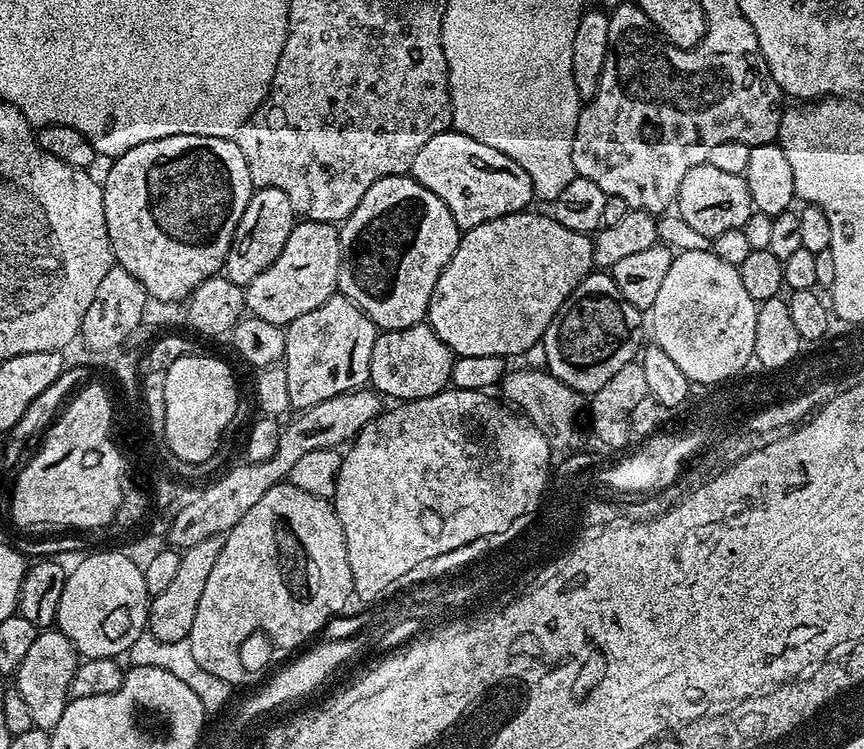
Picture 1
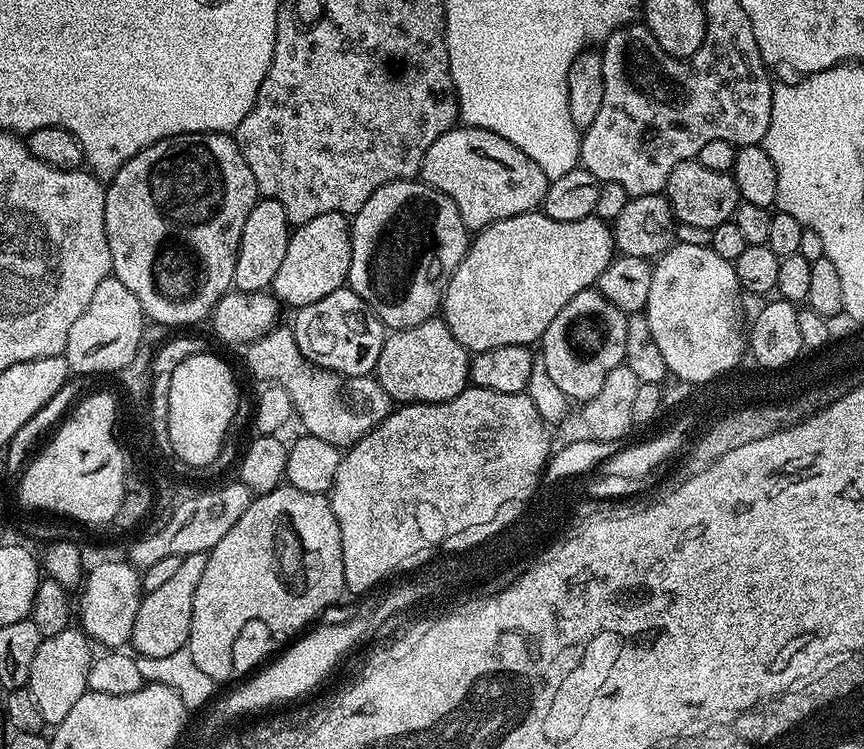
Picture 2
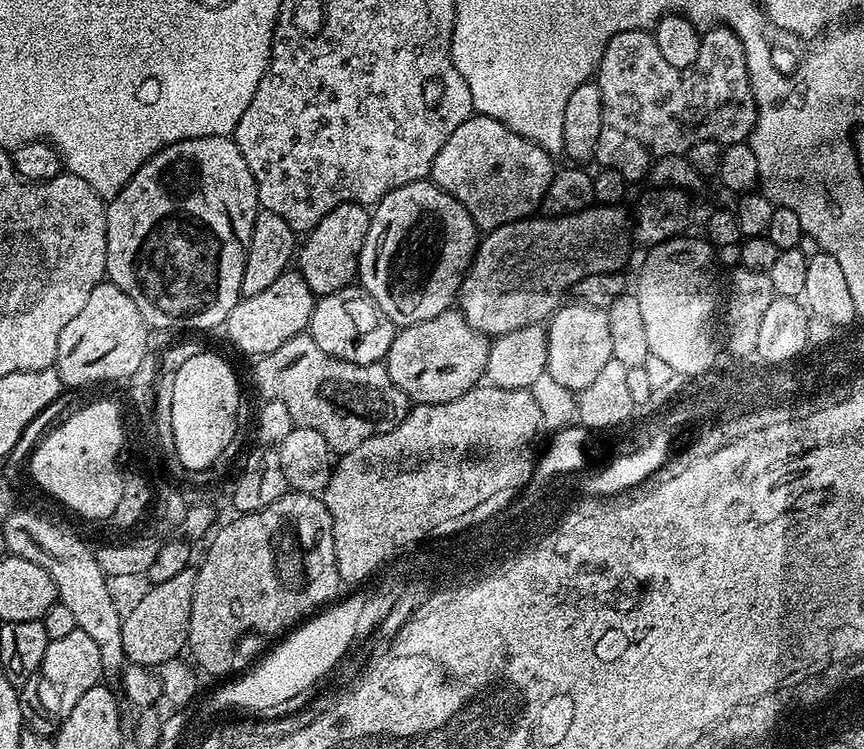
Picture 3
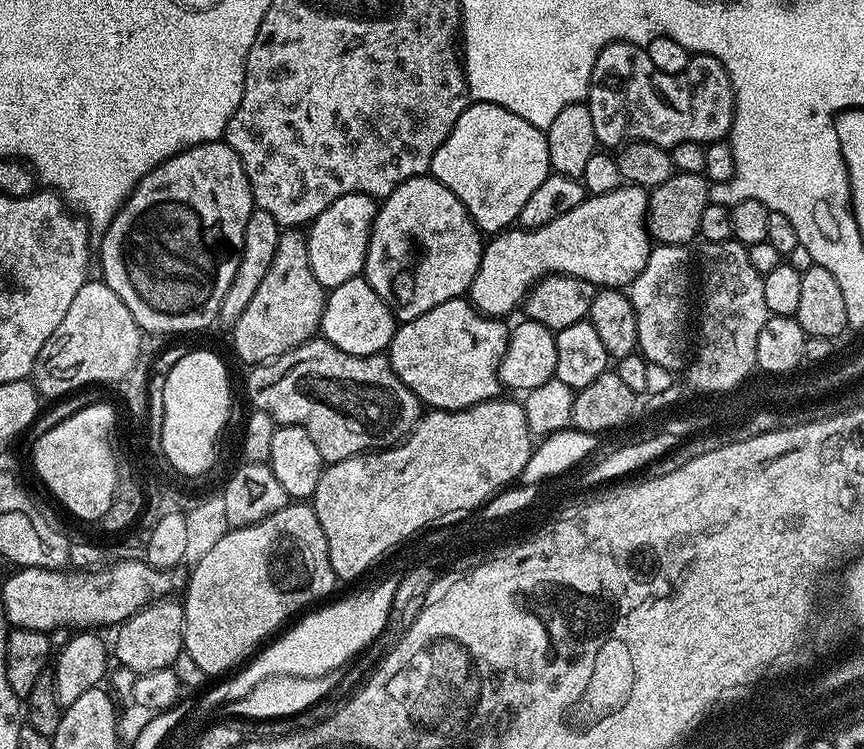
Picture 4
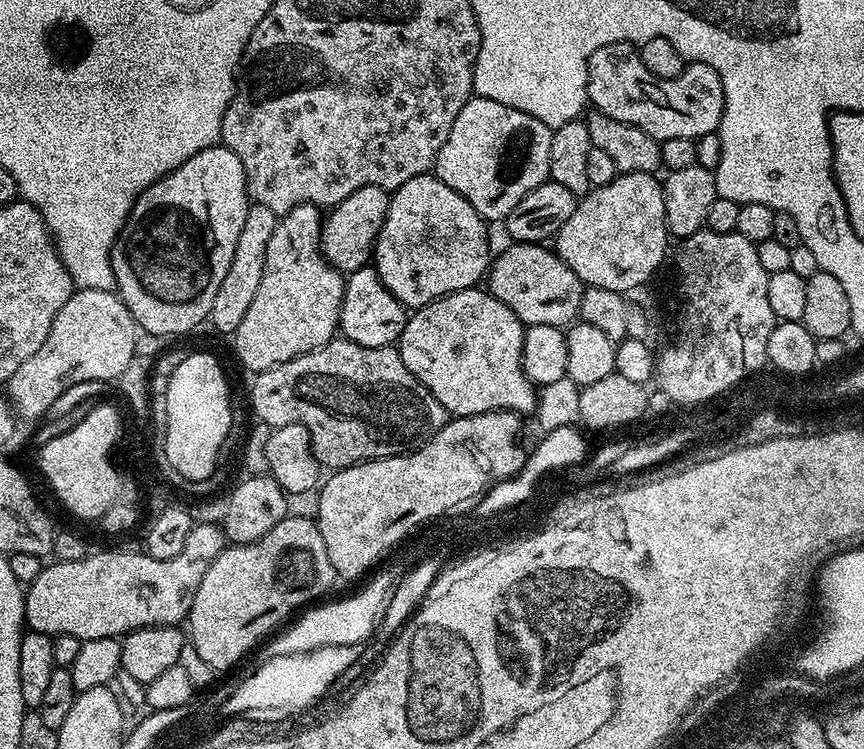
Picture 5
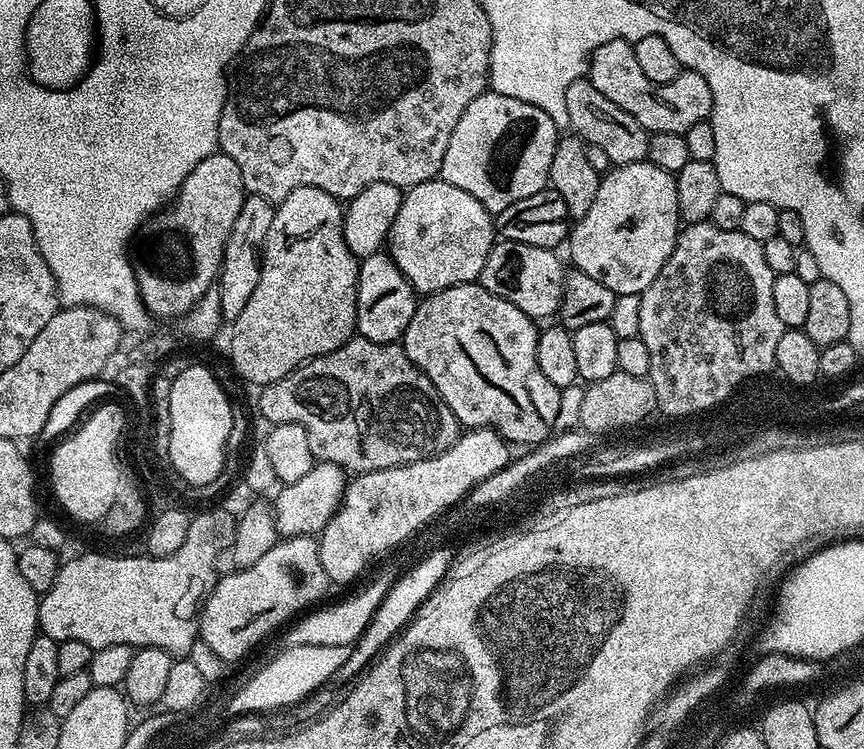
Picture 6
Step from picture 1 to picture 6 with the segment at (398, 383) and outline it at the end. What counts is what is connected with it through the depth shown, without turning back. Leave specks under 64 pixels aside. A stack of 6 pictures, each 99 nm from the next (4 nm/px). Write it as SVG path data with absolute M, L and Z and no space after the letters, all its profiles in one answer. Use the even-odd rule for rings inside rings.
M477 282L425 295L402 343L465 429L492 428L513 445L539 446L553 435L560 401L560 389L538 370L539 337L537 321Z

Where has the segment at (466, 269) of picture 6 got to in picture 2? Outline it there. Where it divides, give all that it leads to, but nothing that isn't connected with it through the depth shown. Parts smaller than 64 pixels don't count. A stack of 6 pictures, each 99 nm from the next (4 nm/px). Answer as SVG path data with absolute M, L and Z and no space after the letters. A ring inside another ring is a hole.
M416 178L395 180L378 190L374 190L374 194L370 194L370 198L366 198L366 206L362 206L362 210L358 210L351 217L350 227L352 230L352 257L350 258L350 270L346 281L347 287L353 288L358 294L358 298L362 298L372 307L372 312L384 323L385 329L409 328L433 319L444 299L444 287L448 285L448 280L454 274L454 270L460 265L462 258L468 252L470 243L469 230L462 222L462 214L458 214L458 206L454 206L451 198L439 192L437 188L431 188L429 184L425 184Z

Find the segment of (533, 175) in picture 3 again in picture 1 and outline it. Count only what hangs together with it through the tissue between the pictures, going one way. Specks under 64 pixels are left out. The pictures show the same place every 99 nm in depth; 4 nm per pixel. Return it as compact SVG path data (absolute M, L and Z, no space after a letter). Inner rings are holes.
M449 130L434 134L434 138L418 150L410 175L446 202L454 222L462 230L523 212L534 200L530 174L526 174L514 158L502 154L502 150L494 150L494 146L486 146L486 142L478 142L478 138L470 138L465 132Z

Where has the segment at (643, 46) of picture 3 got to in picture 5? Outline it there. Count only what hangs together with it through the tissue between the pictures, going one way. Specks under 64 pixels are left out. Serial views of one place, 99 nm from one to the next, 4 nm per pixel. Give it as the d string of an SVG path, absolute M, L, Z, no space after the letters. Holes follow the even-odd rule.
M611 44L598 46L598 50L590 54L588 104L614 122L626 122L638 126L638 130L646 130L655 140L686 138L697 141L719 129L724 91L722 78L718 78L714 66L689 63L678 78L663 80L646 70L637 45Z

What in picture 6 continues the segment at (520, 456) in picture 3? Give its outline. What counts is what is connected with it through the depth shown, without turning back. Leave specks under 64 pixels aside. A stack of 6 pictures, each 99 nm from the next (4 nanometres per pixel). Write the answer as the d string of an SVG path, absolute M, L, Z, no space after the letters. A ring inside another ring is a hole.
M474 428L456 437L456 441L444 452L425 460L410 462L402 466L394 466L386 470L374 470L353 475L344 485L344 495L340 497L340 505L330 522L318 533L322 570L329 575L344 575L350 569L360 568L360 563L368 560L371 552L378 551L378 546L386 546L391 538L403 535L418 517L426 518L426 514L443 510L459 504L469 492L479 486L484 479L498 474L510 463L508 456L509 441L499 436L492 428Z

